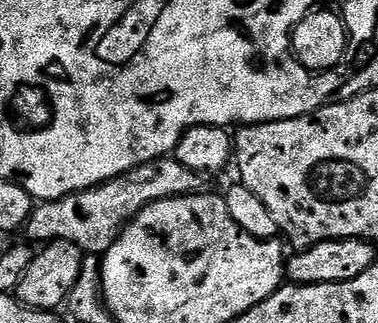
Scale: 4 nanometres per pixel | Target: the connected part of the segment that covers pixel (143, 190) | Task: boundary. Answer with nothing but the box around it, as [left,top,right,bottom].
[27,159,201,255]

